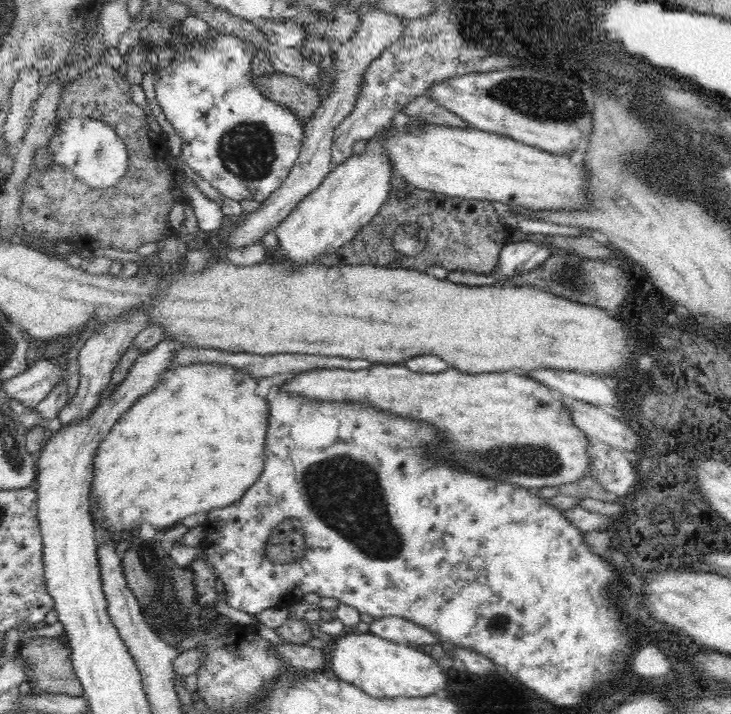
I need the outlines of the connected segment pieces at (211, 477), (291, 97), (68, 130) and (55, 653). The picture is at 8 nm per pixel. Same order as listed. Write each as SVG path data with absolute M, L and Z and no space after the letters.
M215 362L214 364L188 364L188 366L172 367L164 374L162 380L163 382L153 392L144 394L128 408L128 412L125 412L124 416L112 426L108 436L98 446L93 462L93 481L89 490L91 516L95 526L104 525L112 535L116 535L116 532L138 529L143 523L151 524L162 532L172 529L186 516L230 506L246 494L264 468L263 464L266 460L264 438L266 438L266 430L268 430L269 404L267 400L256 394L258 380L233 366Z
M274 71L272 74L264 76L252 74L251 77L253 78L253 82L257 86L257 89L264 96L280 105L284 105L284 107L288 107L290 111L294 112L294 115L298 116L298 119L303 123L303 126L305 126L305 122L310 120L314 111L319 107L320 100L315 88L304 83L302 79L296 76Z
M74 116L60 124L47 145L47 152L57 169L78 177L92 190L114 186L129 167L129 152L122 139L111 126L95 118Z
M62 637L28 638L20 643L20 655L28 660L32 667L29 677L34 690L50 694L67 694L71 697L82 696L83 686L76 676L71 661L71 648L66 645Z

